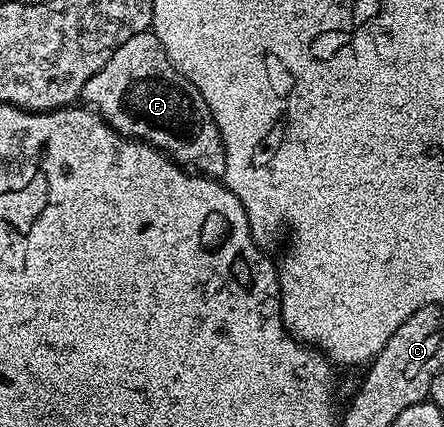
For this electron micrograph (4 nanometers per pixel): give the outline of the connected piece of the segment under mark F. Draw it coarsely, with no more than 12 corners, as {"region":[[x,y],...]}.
{"region":[[154,31],[133,34],[81,100],[176,164],[225,174],[197,86]]}

